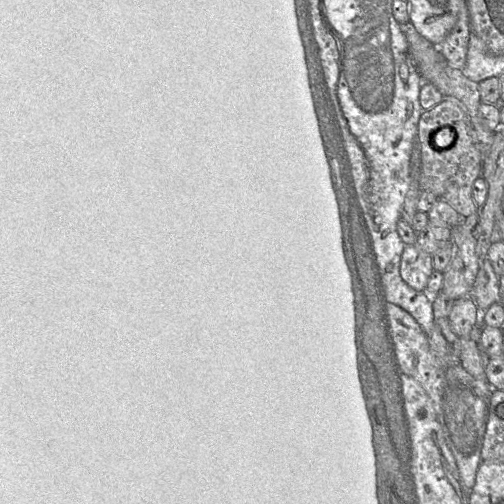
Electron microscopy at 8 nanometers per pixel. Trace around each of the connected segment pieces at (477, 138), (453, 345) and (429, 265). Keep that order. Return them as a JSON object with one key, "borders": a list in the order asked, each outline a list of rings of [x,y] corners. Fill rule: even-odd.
{"borders":[[[[412,24],[400,26],[402,27],[402,31],[408,43],[409,54],[416,64],[424,82],[434,85],[444,98],[455,98],[462,105],[471,125],[473,140],[480,147],[483,159],[484,154],[489,150],[493,143],[494,131],[487,130],[482,123],[479,114],[481,99],[478,83],[467,78],[462,70],[451,67],[443,54],[439,51],[438,45],[432,44],[419,34]]],[[[448,318],[434,319],[428,339],[442,365],[461,363],[461,339],[452,331]]],[[[416,244],[406,245],[400,260],[400,275],[407,285],[416,291],[425,291],[433,271],[433,255]]]]}

